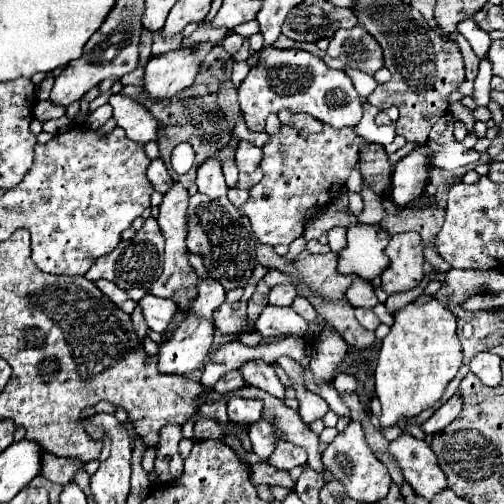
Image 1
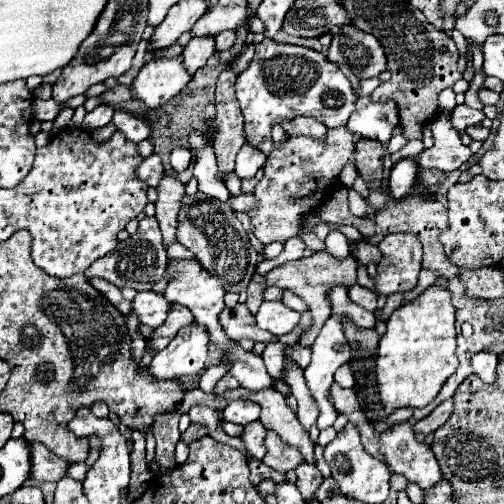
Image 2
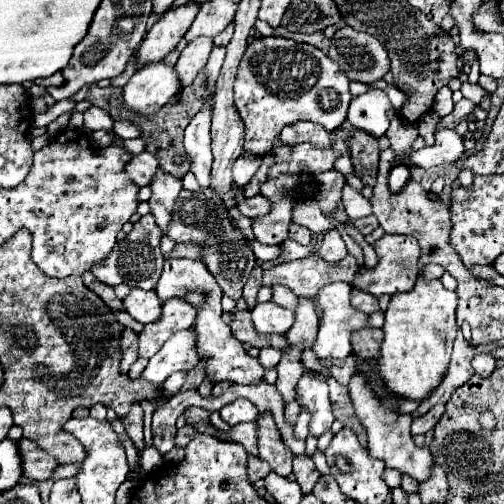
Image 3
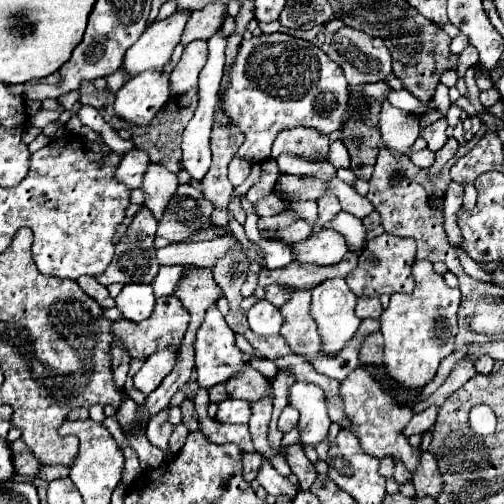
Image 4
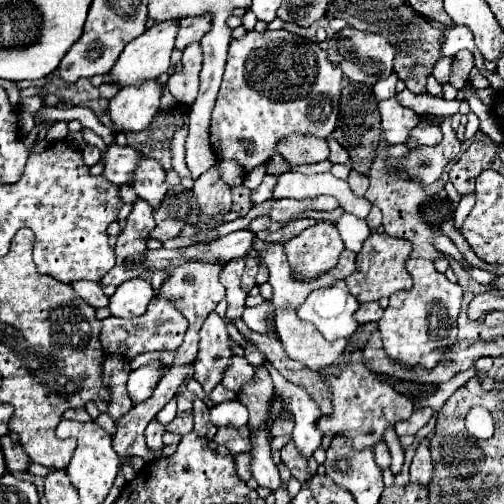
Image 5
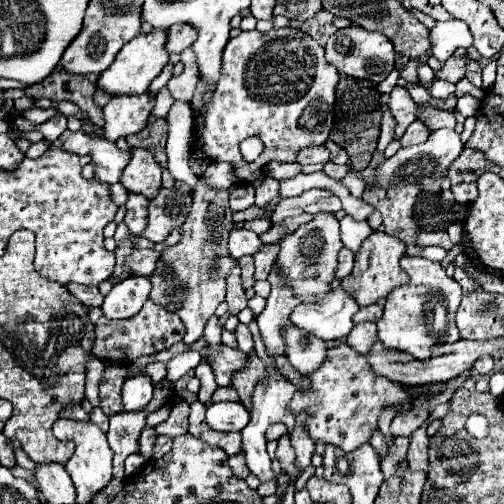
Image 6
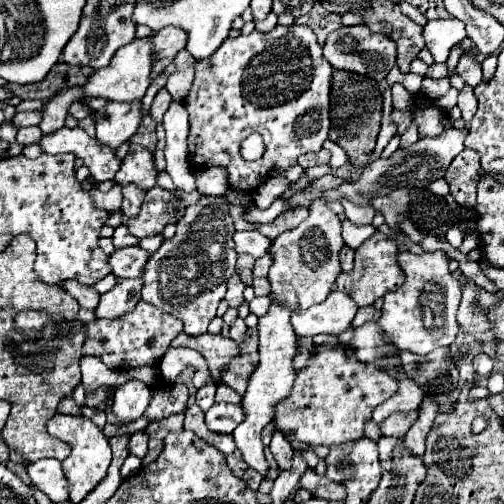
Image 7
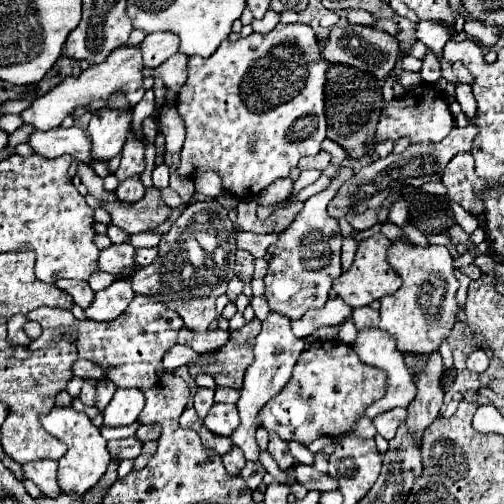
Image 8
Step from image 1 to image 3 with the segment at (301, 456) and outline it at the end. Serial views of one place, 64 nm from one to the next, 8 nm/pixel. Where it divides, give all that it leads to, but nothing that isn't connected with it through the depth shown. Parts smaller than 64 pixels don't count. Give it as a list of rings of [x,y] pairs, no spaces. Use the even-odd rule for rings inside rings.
[[[264,414],[258,420],[258,446],[260,446],[260,458],[272,466],[276,474],[290,474],[292,472],[292,450],[282,442],[276,426],[272,424],[272,416]]]

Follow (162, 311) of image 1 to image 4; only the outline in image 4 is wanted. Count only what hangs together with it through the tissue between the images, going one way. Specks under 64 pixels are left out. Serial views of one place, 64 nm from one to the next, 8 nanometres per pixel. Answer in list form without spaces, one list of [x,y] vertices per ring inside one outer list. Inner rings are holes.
[[[126,284],[124,290],[116,296],[116,306],[122,310],[124,318],[132,322],[146,320],[152,316],[156,296],[150,284]]]

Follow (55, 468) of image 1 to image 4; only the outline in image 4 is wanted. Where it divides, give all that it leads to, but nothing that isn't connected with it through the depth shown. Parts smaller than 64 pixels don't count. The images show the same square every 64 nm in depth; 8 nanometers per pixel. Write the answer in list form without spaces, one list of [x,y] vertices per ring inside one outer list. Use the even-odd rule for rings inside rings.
[[[16,440],[10,442],[12,454],[14,454],[14,464],[16,464],[16,474],[20,476],[28,476],[28,478],[36,478],[42,462],[34,456],[34,452],[24,444],[24,440]]]

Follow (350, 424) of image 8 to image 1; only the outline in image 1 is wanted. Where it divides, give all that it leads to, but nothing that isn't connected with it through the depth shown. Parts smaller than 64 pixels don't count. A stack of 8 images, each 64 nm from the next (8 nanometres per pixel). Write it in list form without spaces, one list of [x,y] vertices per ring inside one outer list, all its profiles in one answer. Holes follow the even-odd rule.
[[[402,434],[390,444],[390,454],[396,458],[406,482],[418,496],[424,496],[432,502],[438,492],[448,488],[446,476],[436,462],[436,454],[424,440]]]

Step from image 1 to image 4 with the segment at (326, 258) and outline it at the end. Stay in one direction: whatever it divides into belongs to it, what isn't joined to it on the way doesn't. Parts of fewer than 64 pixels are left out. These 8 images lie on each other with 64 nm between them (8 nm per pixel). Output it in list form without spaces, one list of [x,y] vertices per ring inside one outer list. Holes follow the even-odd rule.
[[[348,252],[344,260],[332,266],[300,264],[292,260],[284,268],[276,268],[276,270],[262,268],[258,284],[264,288],[270,284],[282,284],[282,286],[296,288],[296,290],[312,290],[330,278],[346,278],[356,268],[356,264],[358,264],[358,256],[354,252]]]

